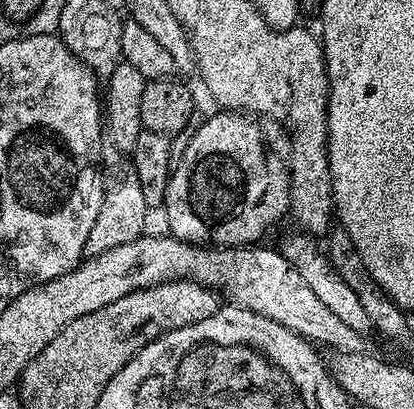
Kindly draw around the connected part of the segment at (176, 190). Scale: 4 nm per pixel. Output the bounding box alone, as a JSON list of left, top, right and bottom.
[164,109,290,249]

